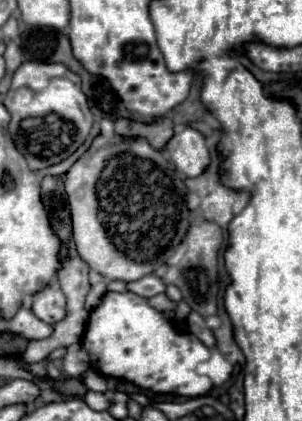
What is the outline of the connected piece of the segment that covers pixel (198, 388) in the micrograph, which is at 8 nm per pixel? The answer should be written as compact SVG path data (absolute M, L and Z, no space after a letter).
M106 292L102 302L90 312L86 332L82 336L82 346L90 356L90 366L106 378L122 378L138 388L150 390L154 394L174 394L184 398L196 398L212 388L208 376L198 376L194 370L198 364L210 358L210 350L186 330L178 330L162 312L154 310L146 298L134 292Z

